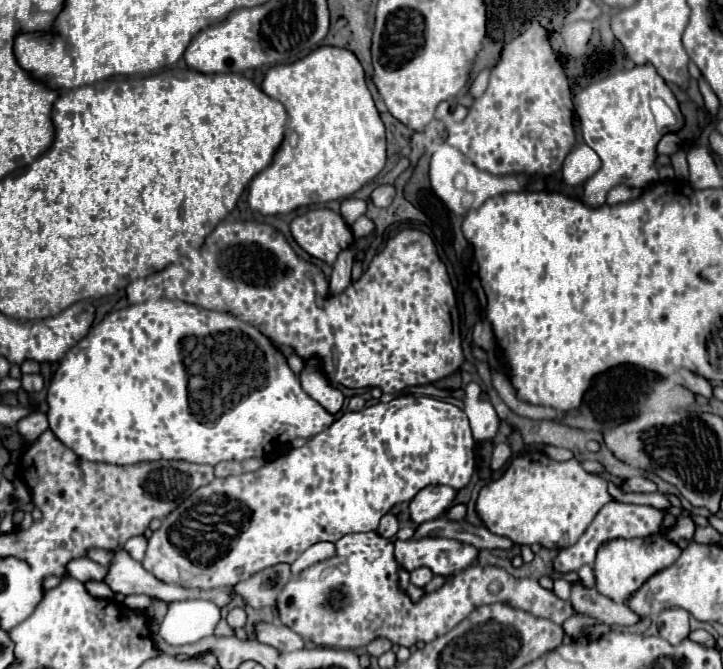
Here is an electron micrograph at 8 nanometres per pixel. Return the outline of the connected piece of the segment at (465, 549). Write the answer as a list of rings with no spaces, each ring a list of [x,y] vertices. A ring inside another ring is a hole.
[[[413,538],[413,540],[397,540],[395,542],[395,560],[399,564],[399,568],[413,572],[421,566],[427,566],[429,570],[433,570],[433,574],[439,576],[453,576],[465,568],[469,568],[471,564],[477,562],[479,550],[471,544],[463,544],[459,540],[449,540],[449,538]]]

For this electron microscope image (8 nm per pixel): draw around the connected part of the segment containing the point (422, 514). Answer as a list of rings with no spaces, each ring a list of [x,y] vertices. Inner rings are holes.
[[[427,486],[409,502],[411,520],[415,524],[423,524],[427,520],[439,518],[455,504],[455,498],[457,490],[451,486]]]

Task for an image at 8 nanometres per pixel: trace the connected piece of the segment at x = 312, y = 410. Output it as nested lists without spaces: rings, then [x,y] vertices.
[[[153,300],[145,304],[127,306],[123,310],[107,314],[99,324],[91,328],[91,332],[77,342],[65,358],[59,362],[55,378],[51,380],[47,402],[49,402],[49,428],[55,432],[55,436],[71,448],[75,454],[79,454],[85,460],[91,462],[107,462],[107,464],[137,464],[147,460],[187,460],[195,464],[219,464],[223,460],[247,460],[255,456],[263,456],[265,450],[269,450],[269,444],[281,444],[289,442],[297,436],[311,438],[319,434],[321,430],[329,428],[335,420],[333,414],[329,414],[317,400],[313,400],[299,384],[299,378],[293,374],[293,370],[287,366],[285,356],[273,346],[269,338],[265,338],[255,326],[237,320],[235,316],[205,310],[187,302],[177,300]]]

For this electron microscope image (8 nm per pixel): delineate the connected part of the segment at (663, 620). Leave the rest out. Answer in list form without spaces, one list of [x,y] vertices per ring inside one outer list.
[[[669,608],[659,614],[657,620],[659,634],[669,642],[669,644],[679,644],[689,636],[689,612],[681,608]]]

